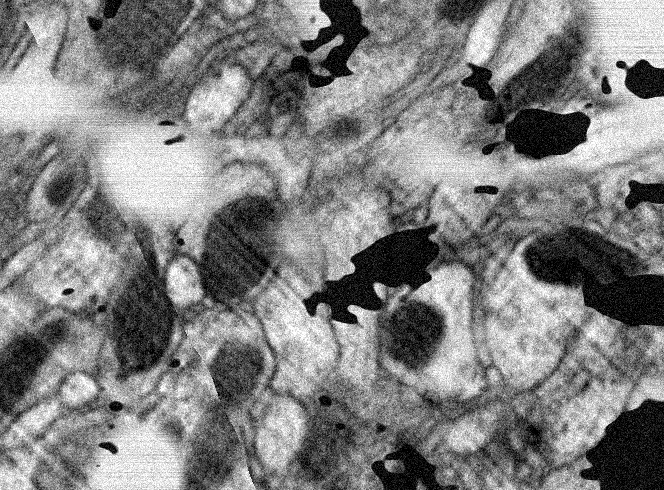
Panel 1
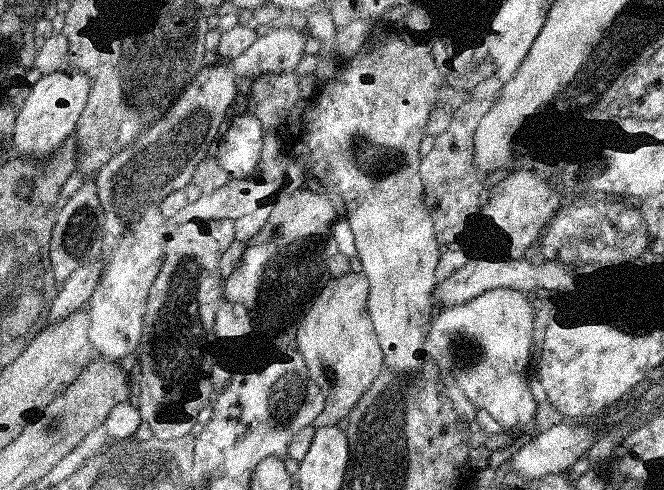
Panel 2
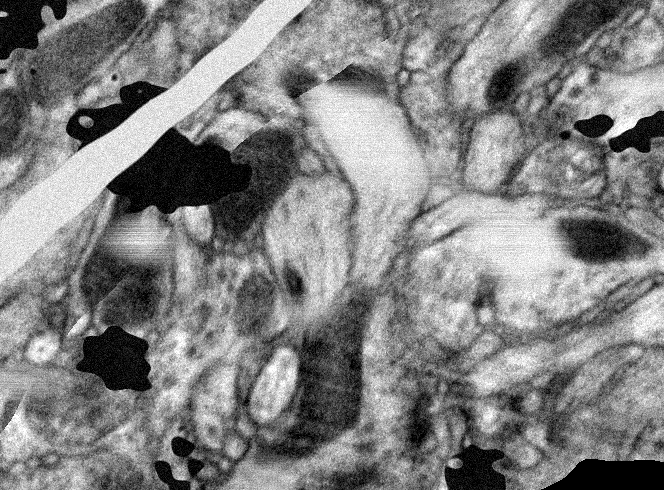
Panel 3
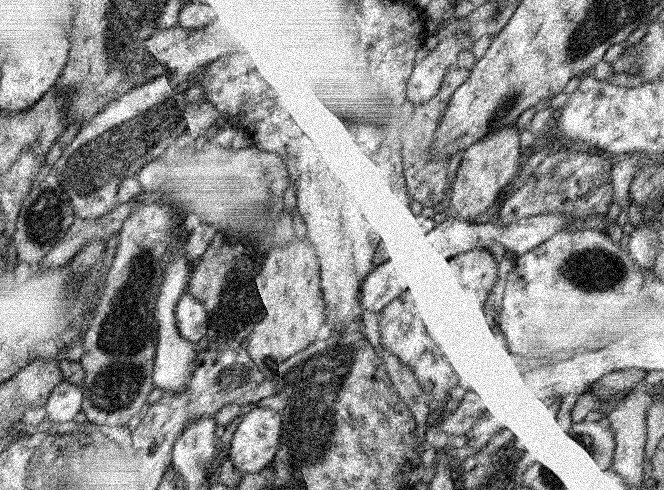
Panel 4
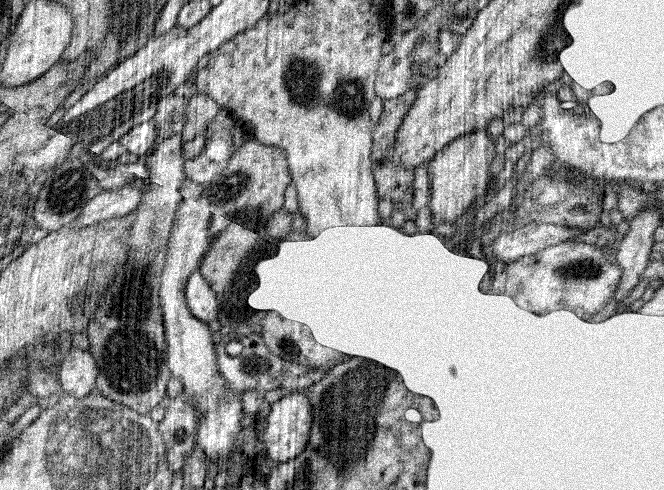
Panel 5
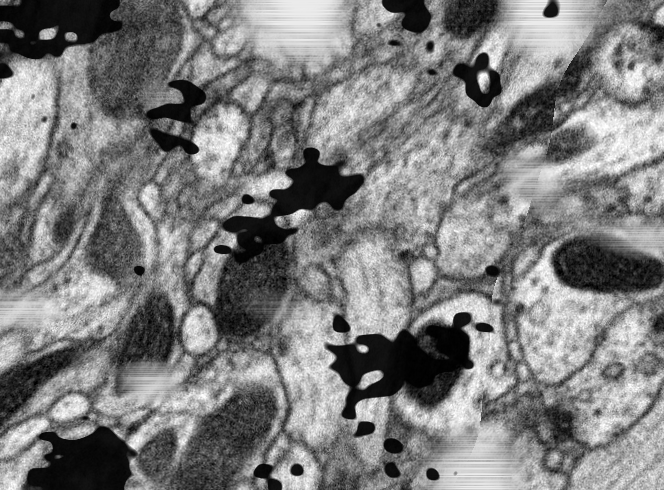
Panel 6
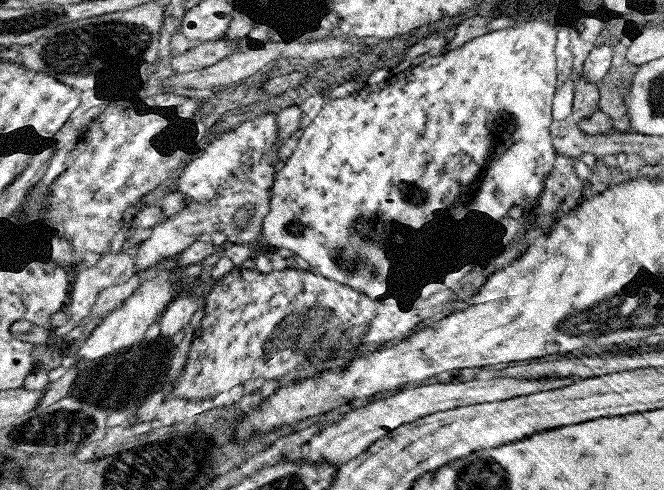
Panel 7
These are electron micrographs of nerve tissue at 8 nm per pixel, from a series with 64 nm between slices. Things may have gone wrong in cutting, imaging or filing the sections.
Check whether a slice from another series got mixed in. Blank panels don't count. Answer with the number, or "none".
7

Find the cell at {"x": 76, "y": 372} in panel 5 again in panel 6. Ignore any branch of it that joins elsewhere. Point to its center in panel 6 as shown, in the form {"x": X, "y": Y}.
{"x": 69, "y": 409}

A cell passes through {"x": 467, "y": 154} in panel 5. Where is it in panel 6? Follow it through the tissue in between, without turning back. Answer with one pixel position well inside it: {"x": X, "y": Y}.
{"x": 469, "y": 247}

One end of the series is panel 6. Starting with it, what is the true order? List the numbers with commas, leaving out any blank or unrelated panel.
6, 1, 2, 3, 4, 5

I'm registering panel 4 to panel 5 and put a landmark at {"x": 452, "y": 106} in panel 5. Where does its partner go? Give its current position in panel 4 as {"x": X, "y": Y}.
{"x": 484, "y": 102}

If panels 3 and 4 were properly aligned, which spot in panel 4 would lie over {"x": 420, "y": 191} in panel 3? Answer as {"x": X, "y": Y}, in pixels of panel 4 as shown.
{"x": 373, "y": 245}

